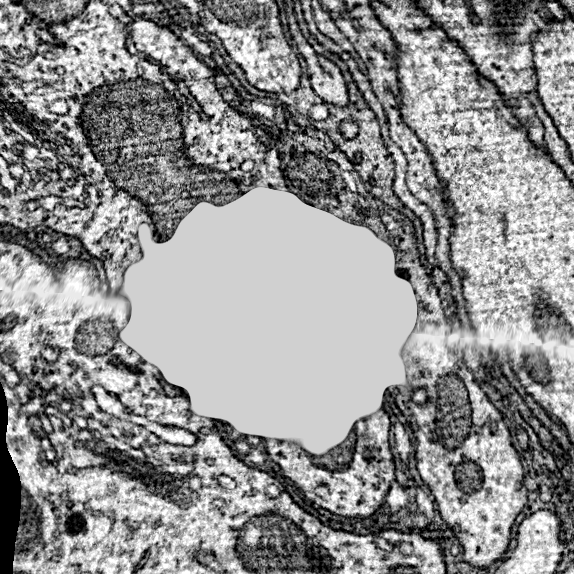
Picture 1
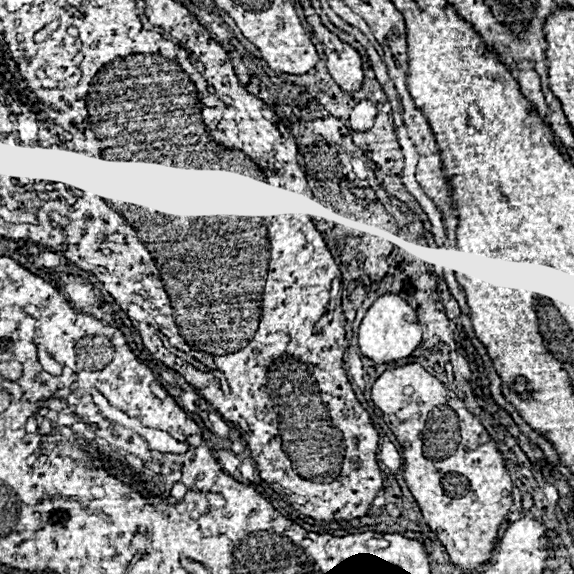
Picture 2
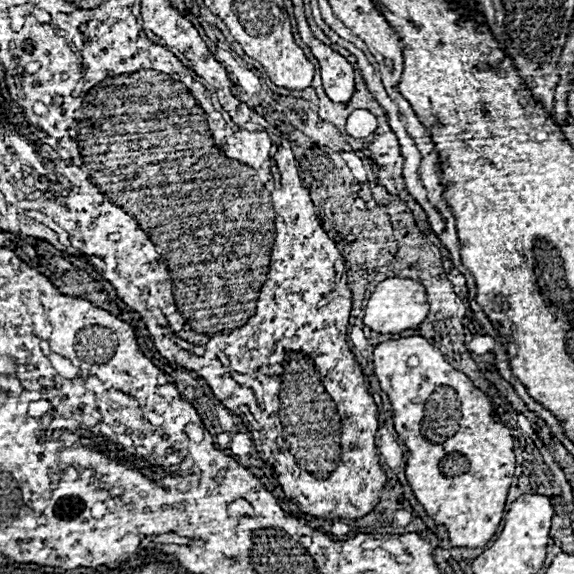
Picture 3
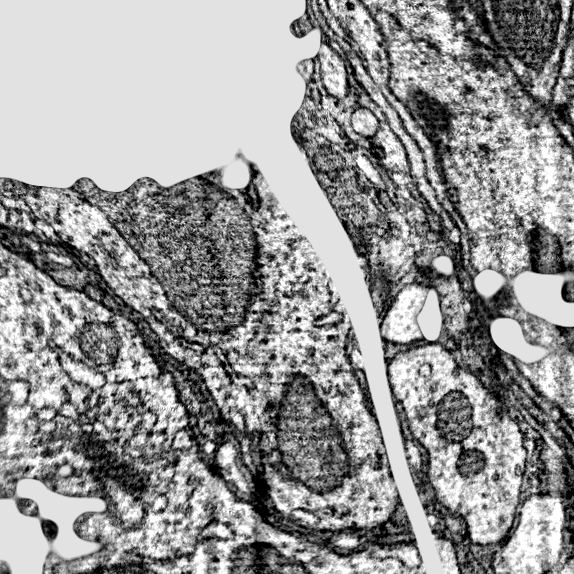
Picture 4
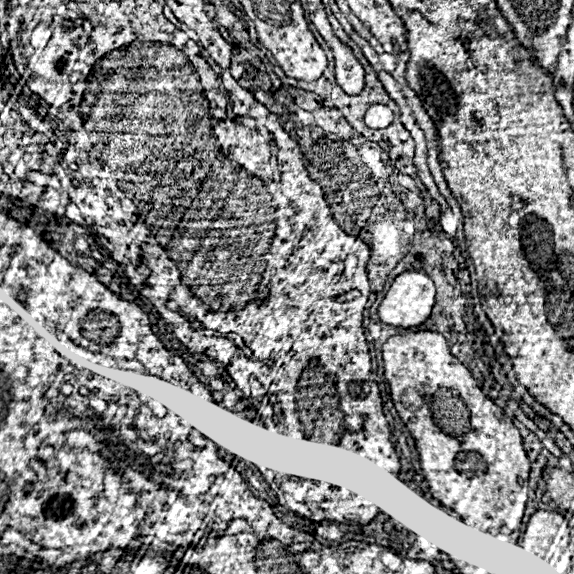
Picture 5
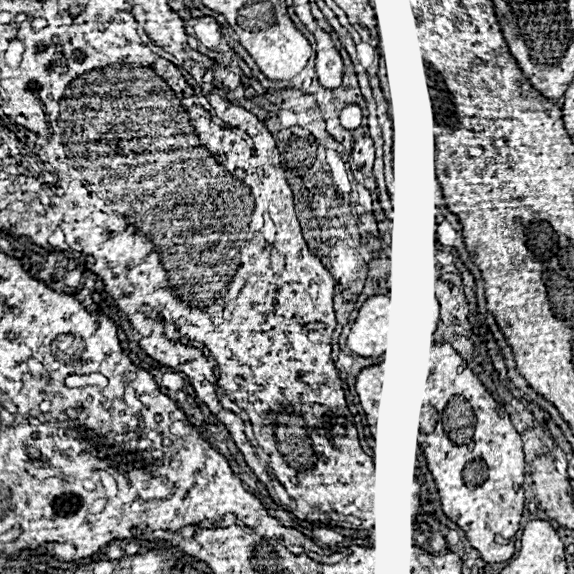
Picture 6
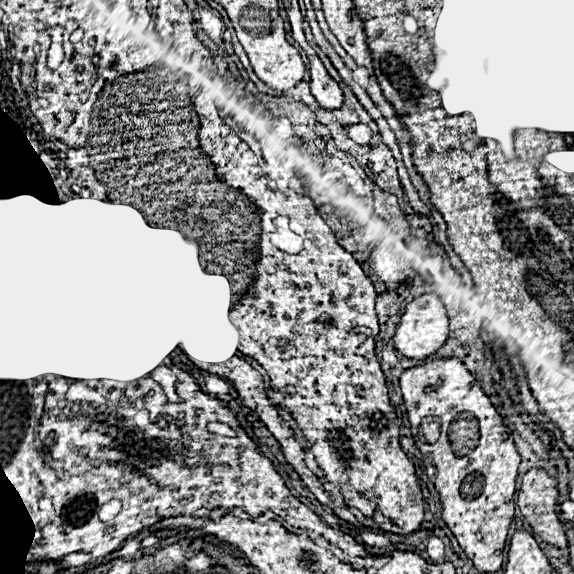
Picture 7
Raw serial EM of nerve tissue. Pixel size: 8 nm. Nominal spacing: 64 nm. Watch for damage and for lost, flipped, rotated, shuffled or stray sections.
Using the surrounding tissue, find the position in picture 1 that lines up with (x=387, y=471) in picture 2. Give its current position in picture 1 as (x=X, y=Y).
(x=402, y=463)

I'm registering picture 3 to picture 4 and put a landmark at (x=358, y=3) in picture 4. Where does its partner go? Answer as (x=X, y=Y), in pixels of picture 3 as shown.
(x=370, y=8)

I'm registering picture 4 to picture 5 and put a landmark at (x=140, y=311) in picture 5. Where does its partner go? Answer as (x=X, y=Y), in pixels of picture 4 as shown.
(x=133, y=324)

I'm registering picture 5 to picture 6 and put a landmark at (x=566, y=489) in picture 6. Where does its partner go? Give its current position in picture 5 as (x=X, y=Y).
(x=570, y=484)

